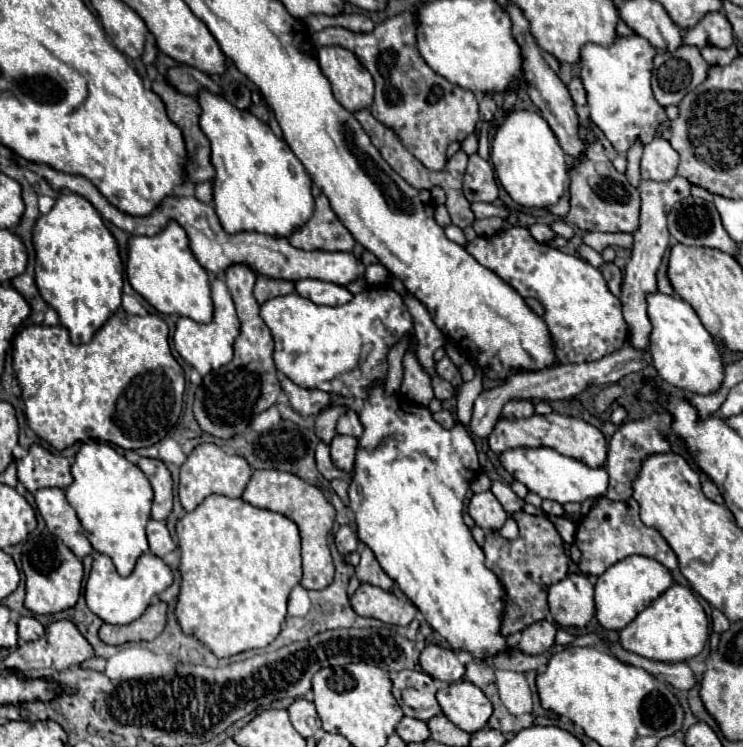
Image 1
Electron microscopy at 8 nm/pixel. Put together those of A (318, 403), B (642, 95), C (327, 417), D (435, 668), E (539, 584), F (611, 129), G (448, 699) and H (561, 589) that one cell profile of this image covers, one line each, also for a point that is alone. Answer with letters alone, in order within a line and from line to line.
A
B F
C
D
E
G
H

